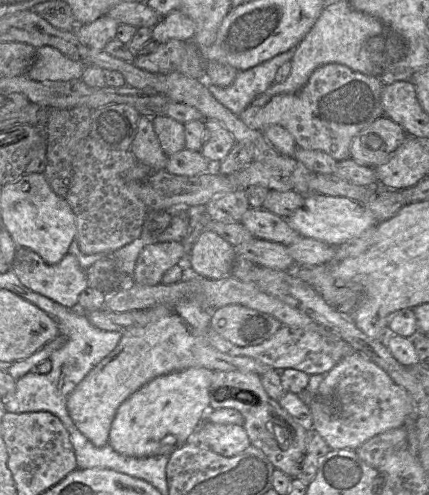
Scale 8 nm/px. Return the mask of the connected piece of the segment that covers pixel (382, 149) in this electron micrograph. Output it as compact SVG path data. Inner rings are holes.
M382 116L360 131L350 145L350 159L376 168L387 163L408 134L396 122Z

